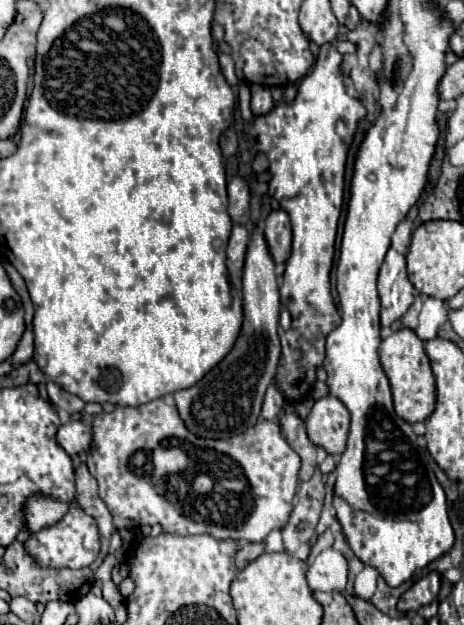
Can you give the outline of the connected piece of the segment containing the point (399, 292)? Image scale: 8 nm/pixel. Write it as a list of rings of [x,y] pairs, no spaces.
[[[389,249],[379,271],[379,297],[381,297],[381,327],[389,327],[393,321],[405,315],[405,309],[413,303],[413,283],[407,277],[405,255]]]

